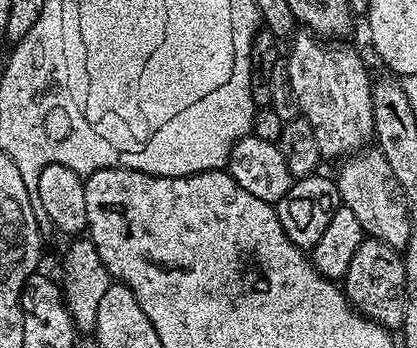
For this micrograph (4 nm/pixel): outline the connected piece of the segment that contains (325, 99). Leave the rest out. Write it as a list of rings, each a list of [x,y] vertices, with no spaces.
[[[309,31],[295,32],[290,45],[290,62],[285,62],[290,91],[315,132],[322,148],[323,158],[345,158],[365,150],[375,140],[372,77],[366,74],[366,65],[354,49],[345,49],[342,43],[323,43]]]

